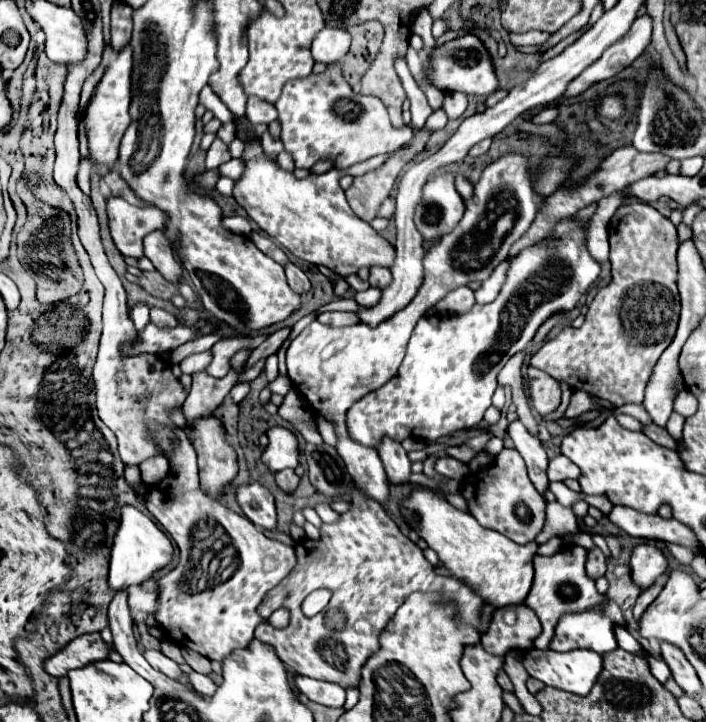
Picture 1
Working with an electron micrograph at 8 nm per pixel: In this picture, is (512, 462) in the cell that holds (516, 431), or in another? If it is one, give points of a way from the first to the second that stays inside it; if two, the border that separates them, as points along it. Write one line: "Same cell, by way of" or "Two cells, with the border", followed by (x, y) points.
Two cells, with the border (515, 449), (526, 463), (532, 484), (538, 489), (540, 494), (544, 495)

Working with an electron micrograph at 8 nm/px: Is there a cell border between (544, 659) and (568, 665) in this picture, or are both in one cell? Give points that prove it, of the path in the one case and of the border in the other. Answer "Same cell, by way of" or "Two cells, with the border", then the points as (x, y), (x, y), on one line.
Same cell, by way of (549, 654), (569, 662)

